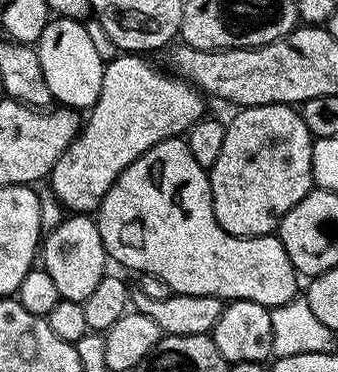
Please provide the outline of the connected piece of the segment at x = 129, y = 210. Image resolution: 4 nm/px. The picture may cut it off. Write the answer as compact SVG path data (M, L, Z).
M175 137L173 139L165 139L163 143L156 144L152 149L145 151L136 161L132 161L132 165L128 165L128 169L124 169L124 173L118 175L118 180L110 186L108 193L102 198L102 202L98 204L96 208L96 222L106 254L113 262L115 259L116 262L123 263L124 266L131 267L132 270L138 271L137 273L141 273L142 275L160 277L169 285L171 292L180 295L216 295L223 301L247 299L248 301L256 301L268 308L274 308L282 306L286 302L292 302L299 294L299 272L296 270L292 260L288 257L281 238L277 234L251 235L249 237L229 235L218 224L214 216L214 202L212 201L212 189L210 188L210 176L207 168L196 165L196 157L192 157L185 138Z

